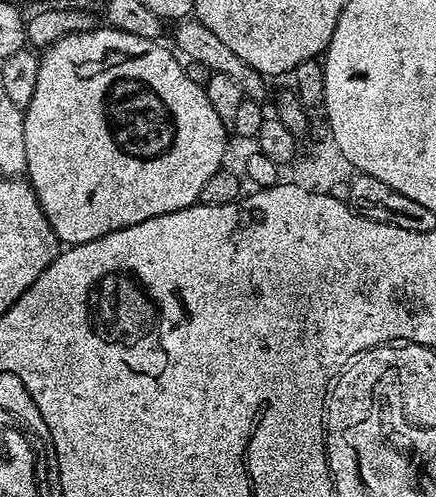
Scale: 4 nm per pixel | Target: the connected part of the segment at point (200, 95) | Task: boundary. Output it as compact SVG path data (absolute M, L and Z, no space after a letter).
M98 25L92 31L72 33L41 52L40 73L36 76L36 93L32 93L32 101L24 108L24 149L28 152L26 175L59 244L73 245L96 241L128 225L136 225L140 221L160 217L164 213L176 213L185 207L195 206L200 197L200 189L204 189L208 177L223 170L222 158L226 155L227 124L222 123L219 114L212 109L205 86L201 82L197 83L192 76L186 75L185 69L178 64L179 56L170 47L171 52L161 45L161 42L152 39L133 36L132 33L118 31L107 25Z

